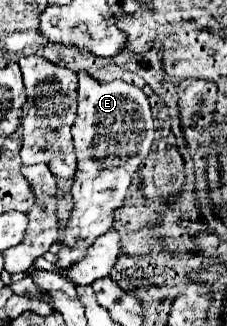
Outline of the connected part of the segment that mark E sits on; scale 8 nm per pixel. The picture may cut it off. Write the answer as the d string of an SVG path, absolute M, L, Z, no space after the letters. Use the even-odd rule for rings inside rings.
M79 73L77 119L73 123L77 173L71 189L75 207L61 237L63 243L57 255L59 267L71 267L77 263L97 237L111 229L113 215L123 205L133 175L151 151L153 131L151 107L139 87L125 83L123 79L101 83L91 75Z

